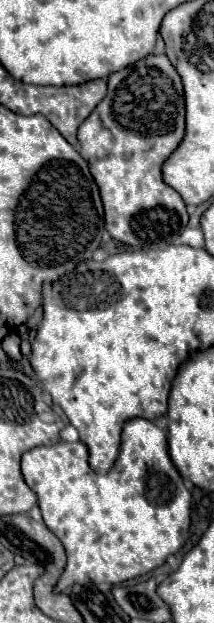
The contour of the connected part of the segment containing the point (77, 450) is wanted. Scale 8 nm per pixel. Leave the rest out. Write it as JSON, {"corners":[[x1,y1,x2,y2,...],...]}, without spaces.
{"corners":[[136,417,124,423,120,455,114,467,104,475,96,475,88,467,88,449,82,441,58,441,56,445,42,445,26,451,22,455,22,475,26,485,38,497,46,527,62,541,68,555,66,569,54,587,56,593,74,583,80,585,92,581,118,585,126,579,150,573,152,569,160,567,168,555,176,553,188,539,190,491,170,461,166,433,148,419]]}

